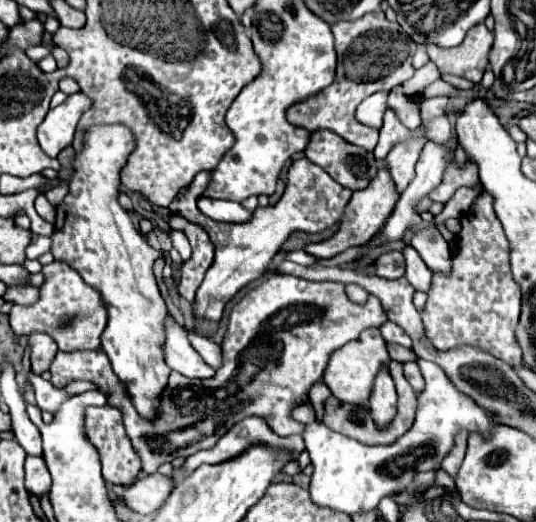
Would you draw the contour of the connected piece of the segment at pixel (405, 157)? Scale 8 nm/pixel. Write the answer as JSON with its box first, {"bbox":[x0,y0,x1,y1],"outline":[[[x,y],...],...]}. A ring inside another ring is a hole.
{"bbox":[385,138,427,196],"outline":[[[411,138],[405,142],[399,142],[391,148],[391,152],[385,158],[385,166],[389,170],[389,176],[397,188],[397,194],[401,196],[403,188],[415,178],[415,164],[423,152],[423,146],[427,144],[427,138]]]}

